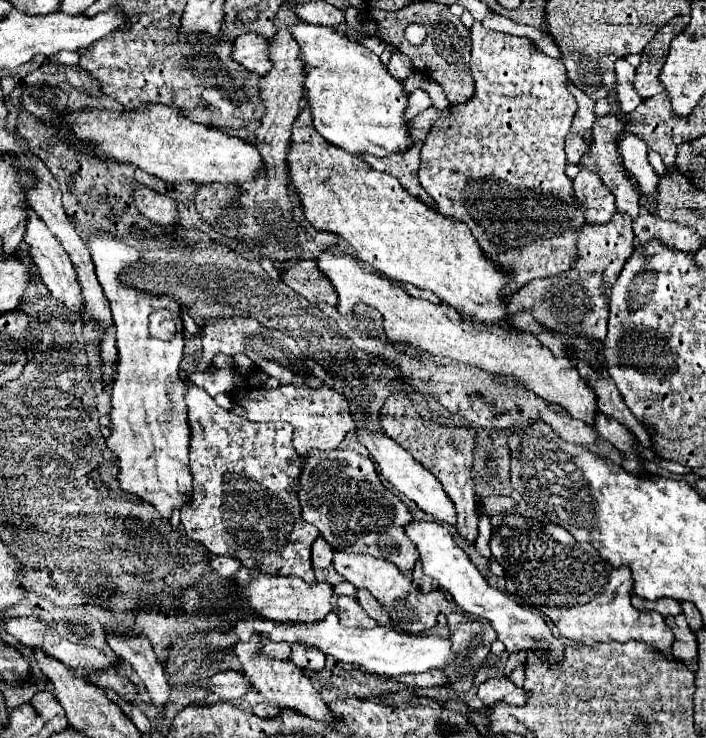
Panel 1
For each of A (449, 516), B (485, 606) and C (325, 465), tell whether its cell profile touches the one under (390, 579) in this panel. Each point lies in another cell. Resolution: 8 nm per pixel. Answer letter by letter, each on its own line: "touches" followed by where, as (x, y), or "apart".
A: apart
B: touches (457, 605)
C: touches (375, 557)

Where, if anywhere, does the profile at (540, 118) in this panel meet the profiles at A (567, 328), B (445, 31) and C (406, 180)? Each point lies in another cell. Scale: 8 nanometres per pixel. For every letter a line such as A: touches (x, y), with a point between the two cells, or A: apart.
A: touches (555, 274)
B: touches (470, 73)
C: touches (420, 181)

